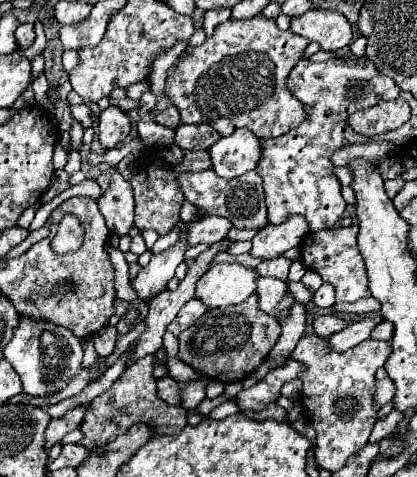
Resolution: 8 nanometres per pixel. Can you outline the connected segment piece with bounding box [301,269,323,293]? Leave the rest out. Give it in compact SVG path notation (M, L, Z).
M307 269L307 272L302 277L301 282L305 284L312 293L315 293L323 283L321 277L311 269Z

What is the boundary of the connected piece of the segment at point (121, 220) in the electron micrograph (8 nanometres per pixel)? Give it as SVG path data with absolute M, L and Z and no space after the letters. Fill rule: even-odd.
M119 171L113 173L107 191L99 197L97 203L113 235L125 235L131 229L133 225L133 189Z

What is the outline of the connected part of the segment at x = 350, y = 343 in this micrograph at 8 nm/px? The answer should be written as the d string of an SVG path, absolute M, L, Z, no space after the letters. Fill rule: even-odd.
M369 317L369 319L357 321L357 323L353 323L353 325L349 325L347 329L343 329L343 331L331 335L331 337L327 339L327 343L329 343L331 349L343 353L343 351L347 351L347 349L359 345L361 341L365 341L365 339L369 337L371 329L373 329L379 321L383 321L383 317L375 317L375 319Z

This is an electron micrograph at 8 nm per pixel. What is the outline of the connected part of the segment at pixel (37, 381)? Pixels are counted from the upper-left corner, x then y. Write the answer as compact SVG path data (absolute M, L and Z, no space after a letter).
M21 317L11 343L5 347L5 359L21 375L23 393L31 397L51 397L65 389L67 383L83 369L83 347L79 337L59 325Z

